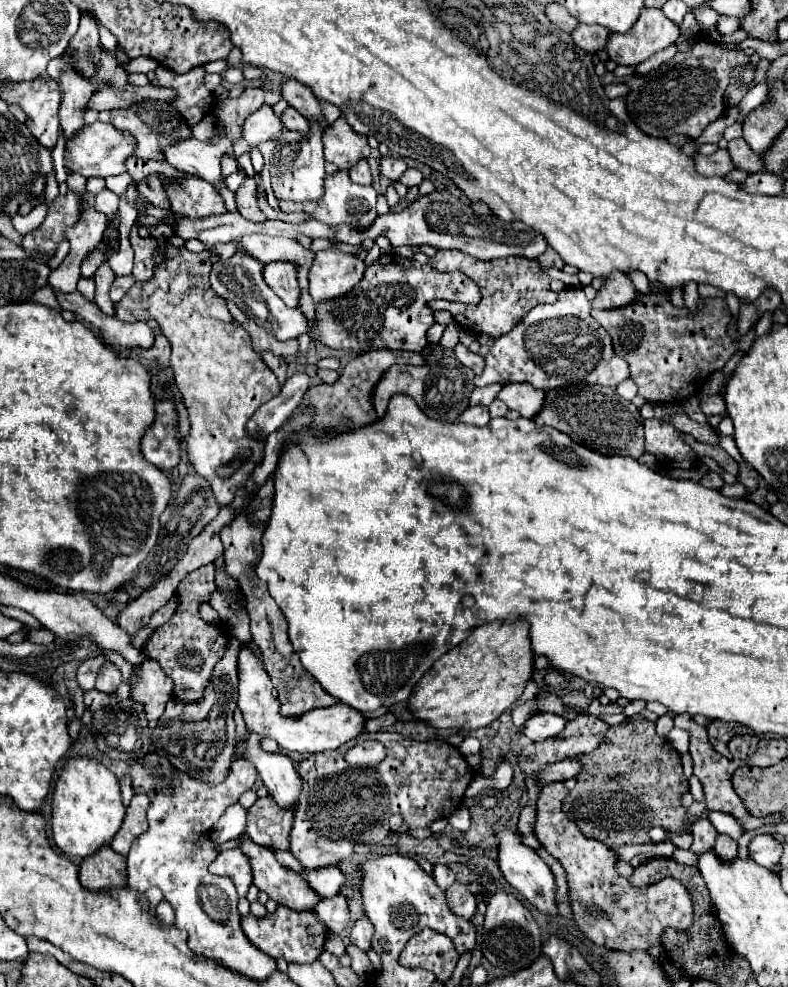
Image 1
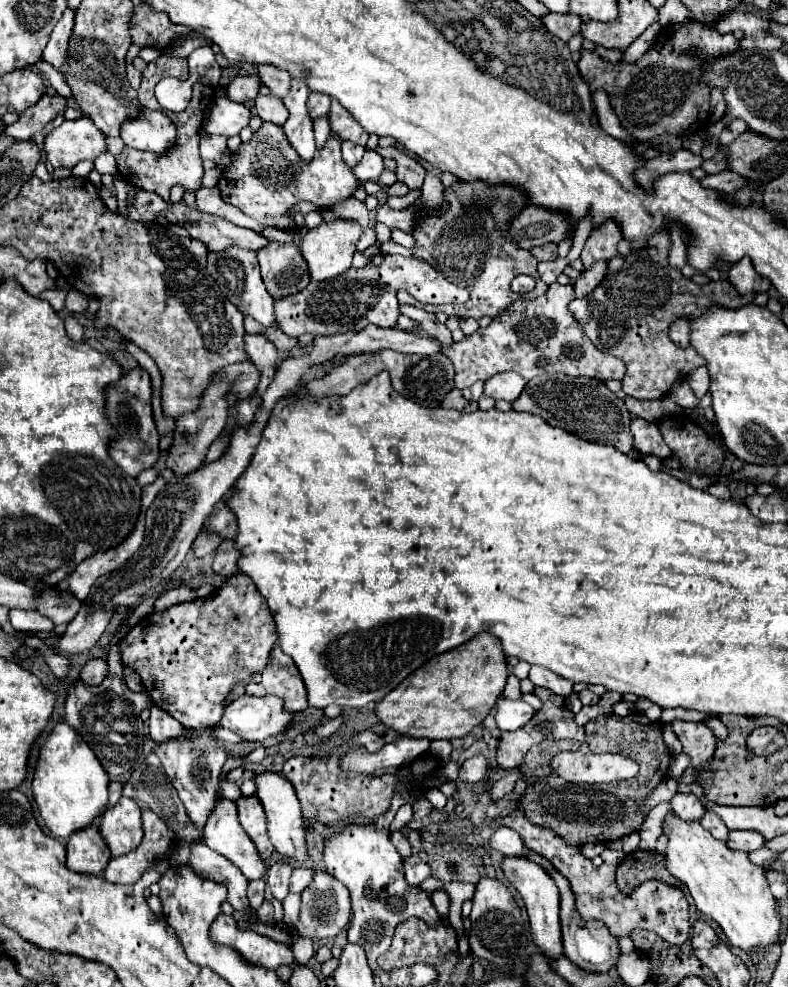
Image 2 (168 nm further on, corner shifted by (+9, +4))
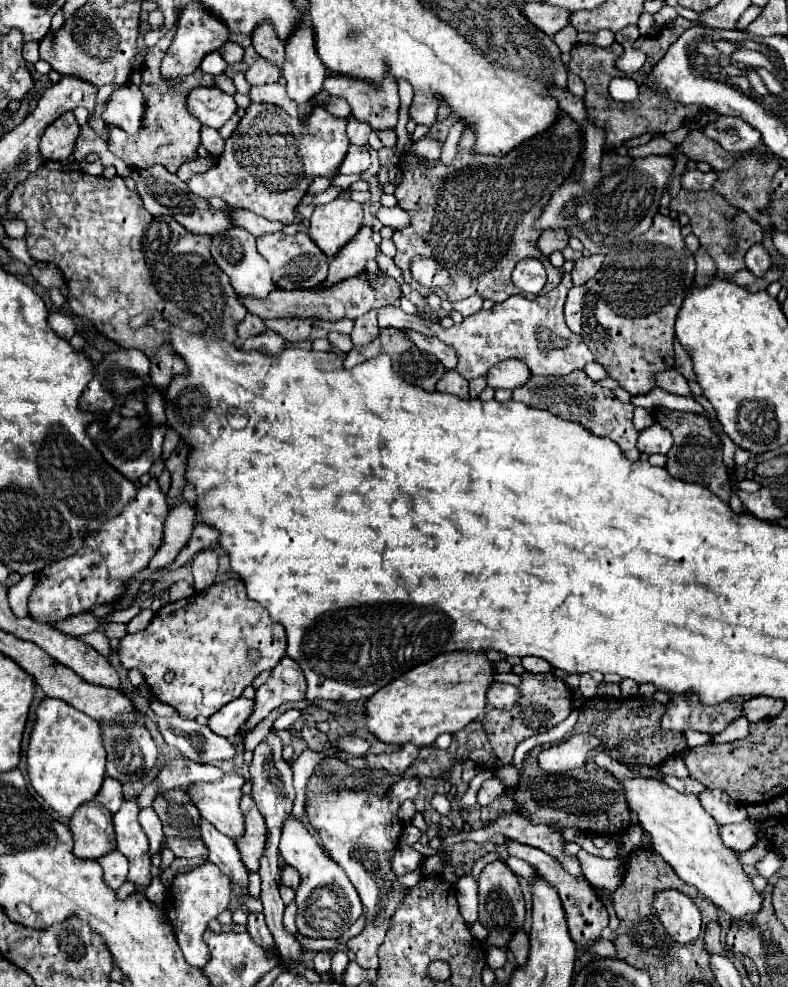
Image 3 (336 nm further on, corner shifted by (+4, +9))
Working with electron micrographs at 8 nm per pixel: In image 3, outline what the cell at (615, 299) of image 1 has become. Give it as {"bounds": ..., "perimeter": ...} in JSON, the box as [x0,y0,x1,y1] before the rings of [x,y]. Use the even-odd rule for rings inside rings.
{"bounds":[571,254,603,286],"perimeter":[[[591,254],[591,256],[583,256],[583,258],[579,258],[577,262],[575,262],[575,268],[573,268],[573,272],[571,272],[571,278],[573,278],[573,284],[575,286],[579,286],[579,284],[585,284],[587,280],[591,280],[595,274],[597,274],[597,270],[601,268],[601,264],[603,264],[603,256],[601,254]]]}

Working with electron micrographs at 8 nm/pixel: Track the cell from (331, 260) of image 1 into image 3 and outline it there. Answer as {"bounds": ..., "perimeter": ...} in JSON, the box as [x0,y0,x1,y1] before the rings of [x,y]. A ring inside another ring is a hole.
{"bounds":[309,198,363,258],"perimeter":[[[337,198],[329,204],[315,206],[309,222],[309,236],[329,258],[333,258],[363,226],[363,210],[353,200]]]}

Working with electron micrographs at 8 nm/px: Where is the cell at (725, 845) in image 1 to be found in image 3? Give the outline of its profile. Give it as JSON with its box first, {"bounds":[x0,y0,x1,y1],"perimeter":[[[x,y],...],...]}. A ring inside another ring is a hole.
{"bounds":[699,790,747,824],"perimeter":[[[703,790],[703,794],[699,794],[699,800],[701,806],[717,820],[717,824],[733,824],[747,818],[745,804],[727,798],[723,790]]]}

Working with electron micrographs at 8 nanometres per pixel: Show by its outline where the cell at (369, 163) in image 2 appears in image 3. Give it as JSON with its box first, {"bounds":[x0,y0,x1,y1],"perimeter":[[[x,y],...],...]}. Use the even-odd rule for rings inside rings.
{"bounds":[339,146,369,174],"perimeter":[[[349,146],[347,158],[343,158],[343,166],[339,166],[339,174],[361,174],[369,168],[369,152],[367,148]]]}

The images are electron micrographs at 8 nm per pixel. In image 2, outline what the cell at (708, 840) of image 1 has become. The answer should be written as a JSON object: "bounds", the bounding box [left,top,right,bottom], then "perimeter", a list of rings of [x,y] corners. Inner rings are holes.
{"bounds":[672,793,704,821],"perimeter":[[[690,793],[690,795],[674,795],[672,797],[672,811],[686,821],[700,821],[704,815],[702,803]]]}

